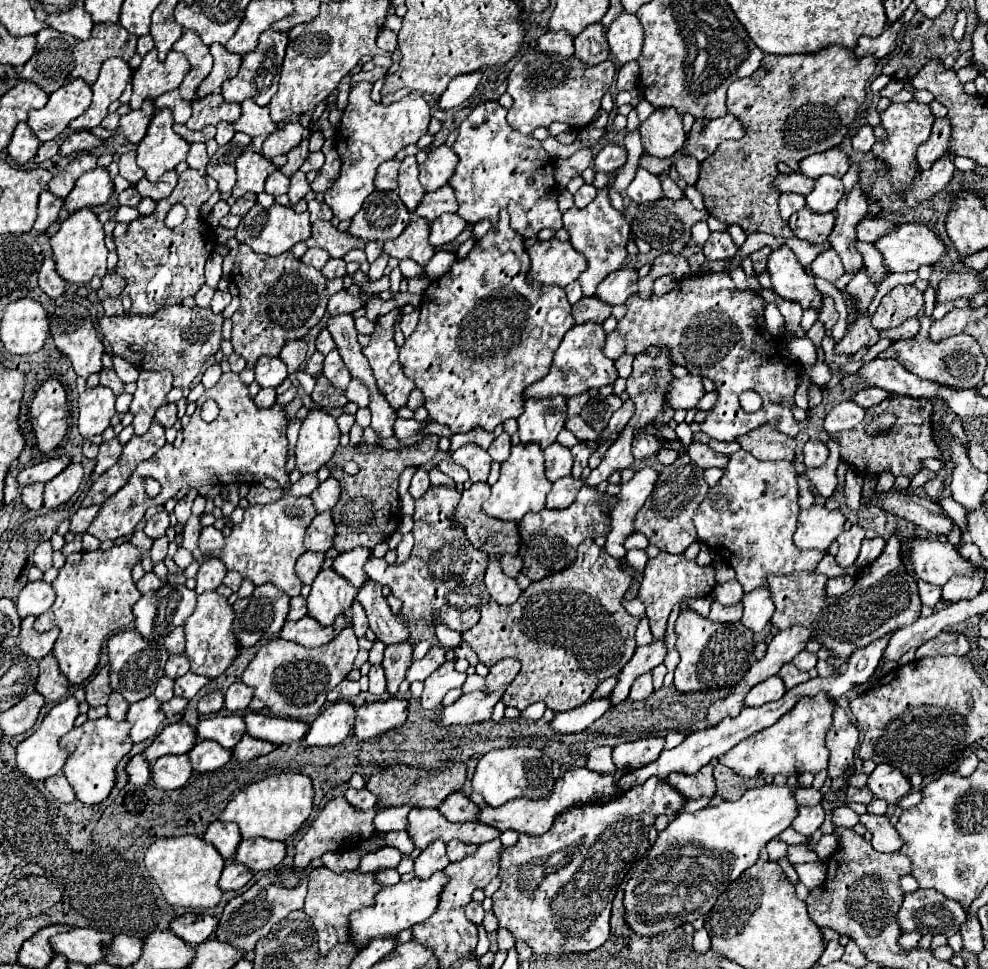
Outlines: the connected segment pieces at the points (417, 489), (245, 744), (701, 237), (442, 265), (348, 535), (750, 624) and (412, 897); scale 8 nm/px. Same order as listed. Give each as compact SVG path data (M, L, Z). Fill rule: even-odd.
M418 468L416 474L414 474L414 478L412 478L412 484L410 484L410 494L412 494L414 498L420 498L428 488L430 488L428 472L422 470L422 468Z
M244 736L236 746L234 746L234 758L236 760L252 760L256 756L264 756L270 754L276 748L276 744L268 744L266 740L258 740L252 736Z
M698 222L698 224L692 226L692 238L698 246L702 246L708 240L708 236L710 236L710 230L708 230L706 222Z
M438 250L434 254L434 258L424 266L424 272L430 280L436 280L440 276L444 276L450 268L450 264L456 260L456 256L452 252L444 252L444 250Z
M428 436L420 444L404 448L404 450L384 450L380 444L356 444L338 448L332 460L326 464L330 468L330 476L334 476L342 486L342 496L338 504L332 508L336 522L334 548L338 552L350 552L358 546L374 548L378 542L390 538L400 524L400 504L398 504L398 476L408 466L422 466L438 452L440 436ZM354 460L360 466L356 476L348 476L342 466Z
M756 588L754 592L746 594L742 598L744 604L744 616L742 616L742 624L752 630L752 632L760 632L772 618L774 614L774 602L770 598L770 588Z
M436 872L434 876L430 876L426 880L414 878L410 882L398 882L394 886L386 886L376 896L374 906L368 906L368 908L362 908L362 910L356 910L350 914L350 934L352 934L356 948L366 946L372 938L398 934L406 928L412 928L414 924L428 920L438 906L440 892L444 886L446 886L446 874L444 872Z

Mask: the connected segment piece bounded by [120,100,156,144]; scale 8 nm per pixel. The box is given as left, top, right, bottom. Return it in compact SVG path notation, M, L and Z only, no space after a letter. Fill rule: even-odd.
M146 100L140 110L130 110L128 114L120 116L120 130L124 132L124 136L126 136L130 142L138 144L138 142L144 138L146 128L148 128L154 112L156 112L154 102L152 102L152 100ZM150 112L152 112L152 114L150 114Z

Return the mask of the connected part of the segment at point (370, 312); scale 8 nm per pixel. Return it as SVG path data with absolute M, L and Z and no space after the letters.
M372 298L372 300L364 306L366 318L372 320L372 322L376 322L380 316L384 316L386 312L390 312L390 310L394 310L394 308L398 308L396 302L394 302L394 304L384 304L384 300L378 300L378 298Z

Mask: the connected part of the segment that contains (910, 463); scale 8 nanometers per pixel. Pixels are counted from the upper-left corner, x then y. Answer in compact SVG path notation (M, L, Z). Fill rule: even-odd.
M892 394L890 400L884 400L882 404L876 404L866 410L866 418L858 428L830 434L830 438L840 446L840 458L846 460L852 468L856 468L860 474L880 474L882 470L890 470L894 476L916 476L916 472L922 468L922 460L926 458L940 458L940 448L932 438L932 404L926 398L912 398L912 396L896 396ZM884 410L894 410L896 414L896 426L886 436L866 436L864 426L878 416Z

